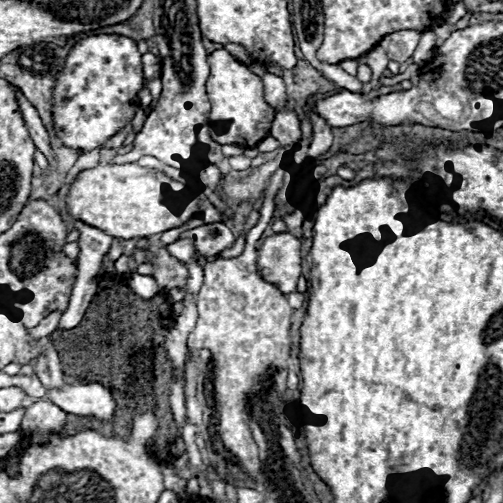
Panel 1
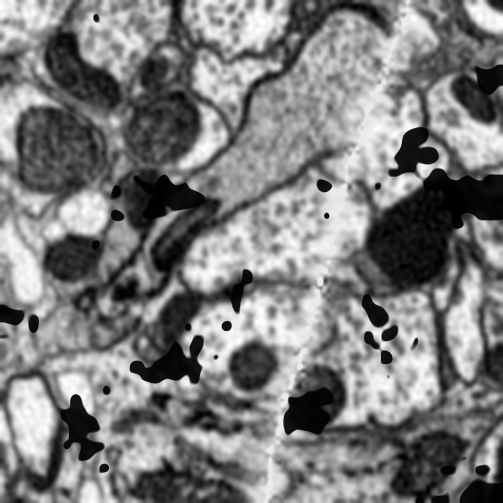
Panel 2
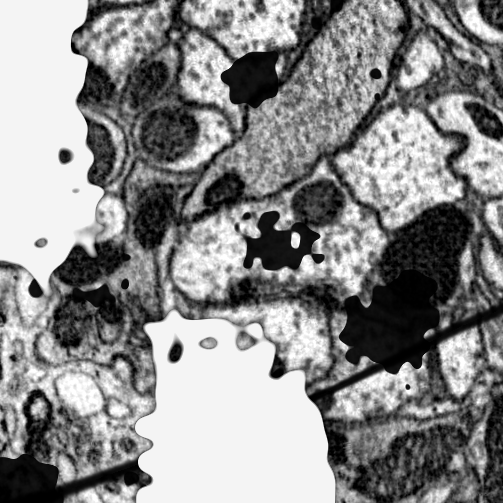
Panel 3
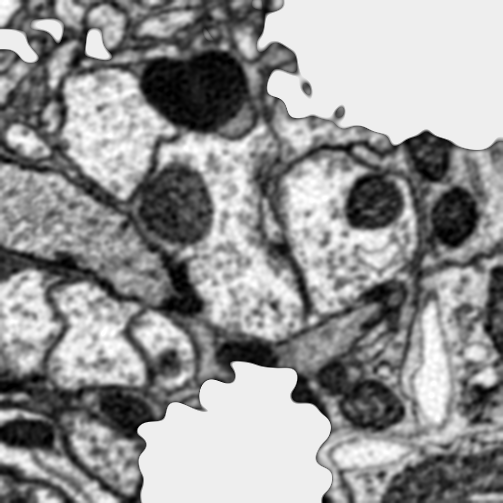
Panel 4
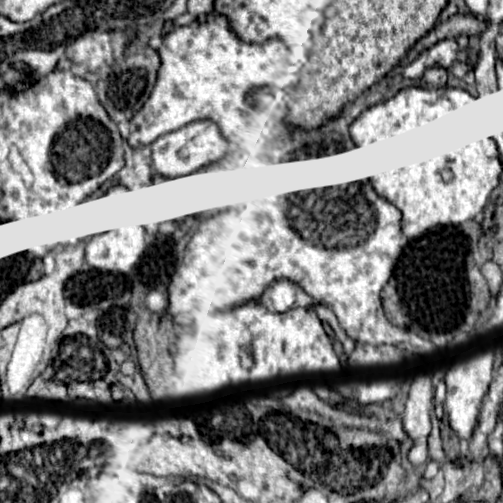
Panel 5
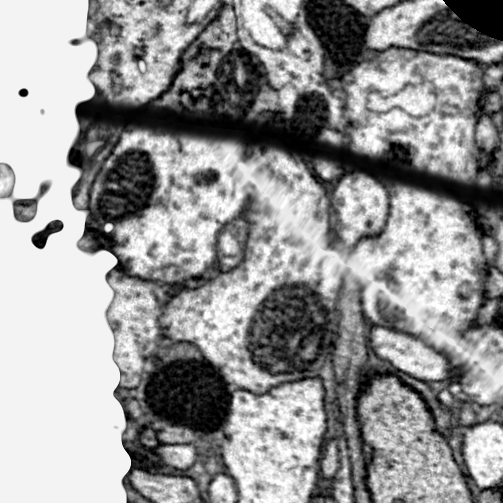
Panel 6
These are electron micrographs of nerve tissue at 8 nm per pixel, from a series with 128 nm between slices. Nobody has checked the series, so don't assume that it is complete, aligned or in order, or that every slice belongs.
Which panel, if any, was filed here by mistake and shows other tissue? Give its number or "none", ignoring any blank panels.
1

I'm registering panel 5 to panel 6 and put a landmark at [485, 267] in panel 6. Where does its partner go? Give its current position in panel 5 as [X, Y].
[198, 21]

